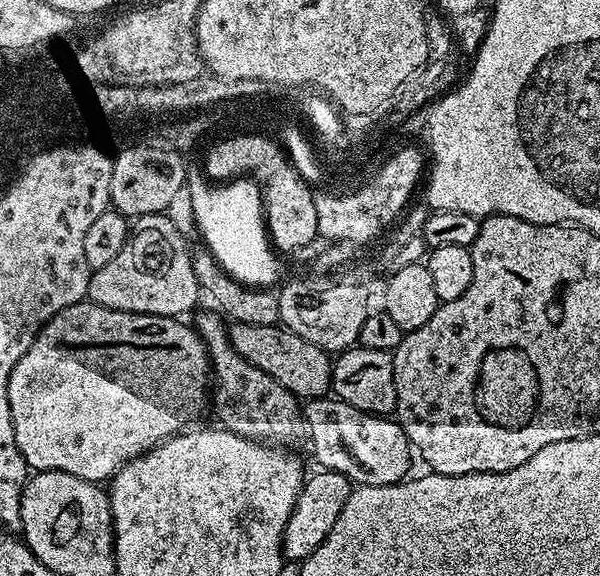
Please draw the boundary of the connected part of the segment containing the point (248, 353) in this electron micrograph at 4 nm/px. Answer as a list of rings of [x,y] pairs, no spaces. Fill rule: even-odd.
[[[232,322],[228,335],[234,348],[246,360],[278,380],[291,394],[300,400],[323,398],[331,389],[331,365],[329,353],[302,336],[285,329],[283,325],[259,326]]]

